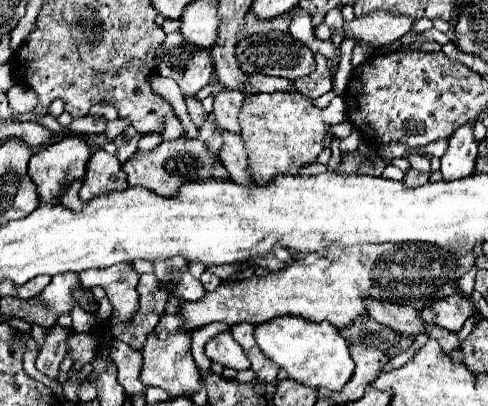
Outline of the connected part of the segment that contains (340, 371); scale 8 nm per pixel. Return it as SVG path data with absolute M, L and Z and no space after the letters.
M280 316L278 320L258 324L256 340L262 352L280 368L284 368L292 380L310 388L342 390L354 374L354 362L348 352L348 342L330 322L310 324L310 320L298 320L298 316Z

